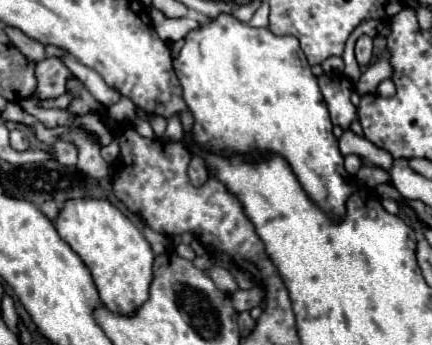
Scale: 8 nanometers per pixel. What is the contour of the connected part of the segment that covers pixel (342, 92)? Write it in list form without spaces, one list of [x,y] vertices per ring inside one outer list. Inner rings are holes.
[[[323,74],[319,78],[319,88],[327,102],[331,122],[339,124],[343,130],[347,130],[349,124],[357,118],[357,108],[349,100],[349,96],[353,92],[353,84],[343,74],[339,74],[339,76]]]

